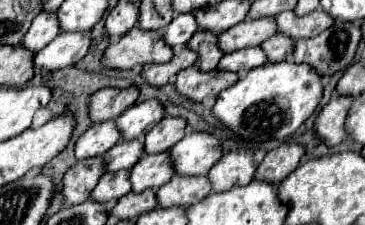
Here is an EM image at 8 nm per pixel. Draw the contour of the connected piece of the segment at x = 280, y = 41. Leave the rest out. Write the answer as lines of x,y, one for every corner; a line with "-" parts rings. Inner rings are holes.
274,34
272,38
268,38
262,44
262,50
268,54
268,62
282,62
282,60
286,60
286,52
288,52
288,58
290,58
292,42
294,42
294,38
288,38
284,34

